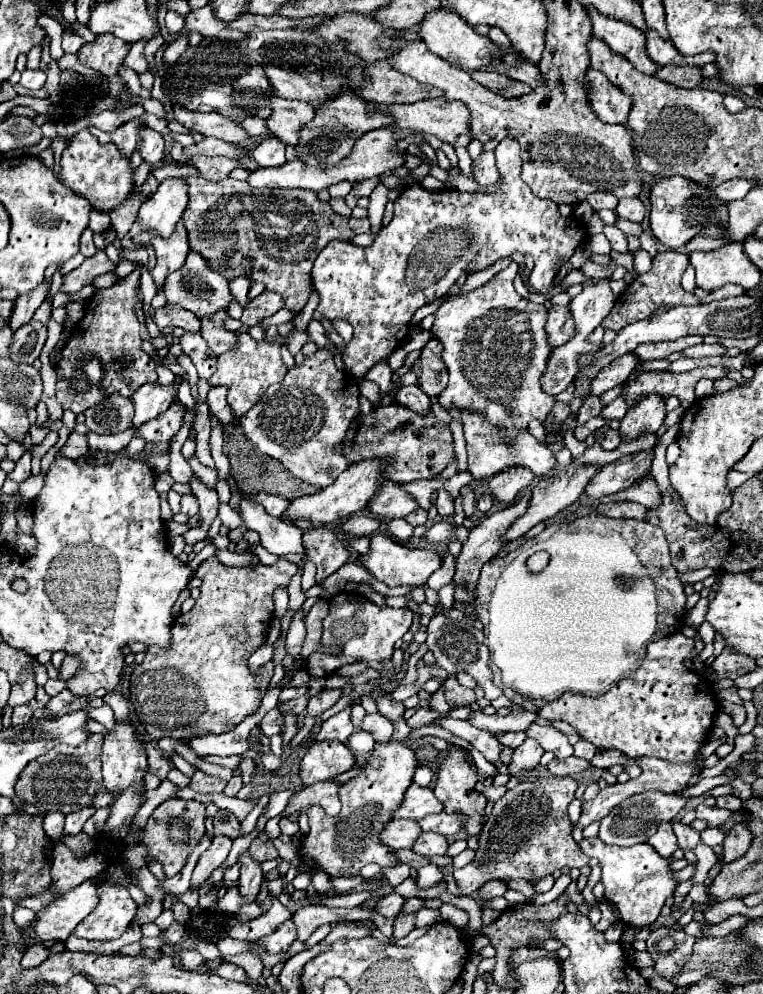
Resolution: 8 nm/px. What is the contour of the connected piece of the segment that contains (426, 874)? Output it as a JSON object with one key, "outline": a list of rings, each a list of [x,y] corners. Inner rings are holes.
{"outline":[[[428,864],[418,869],[417,886],[420,889],[429,889],[439,883],[444,875],[439,867],[434,864]]]}

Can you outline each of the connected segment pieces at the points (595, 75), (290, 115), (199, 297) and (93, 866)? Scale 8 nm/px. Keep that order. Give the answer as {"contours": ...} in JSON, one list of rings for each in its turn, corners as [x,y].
{"contours":[[[[588,67],[588,103],[594,113],[606,123],[626,123],[630,111],[630,97],[614,87],[604,73]]],[[[272,95],[272,115],[266,119],[268,131],[280,137],[286,145],[298,143],[298,131],[312,119],[312,105],[304,105],[304,101],[288,101]]],[[[192,251],[188,253],[184,267],[180,267],[176,273],[168,275],[168,281],[164,281],[164,289],[160,289],[160,293],[166,295],[168,305],[178,305],[186,311],[192,311],[196,317],[212,315],[218,309],[228,309],[228,303],[232,299],[228,281],[224,281],[224,277],[220,277],[220,273],[212,273],[212,269],[208,269],[208,265],[204,265],[204,259]]],[[[56,843],[50,889],[62,895],[86,879],[98,877],[104,869],[106,861],[100,855],[88,855],[84,859],[78,859],[64,843]]]]}

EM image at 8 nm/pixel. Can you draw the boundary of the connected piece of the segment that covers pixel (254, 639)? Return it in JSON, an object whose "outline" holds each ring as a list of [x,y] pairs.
{"outline":[[[212,555],[200,563],[194,575],[202,579],[202,597],[188,613],[175,618],[176,627],[171,630],[170,647],[150,647],[144,663],[134,665],[134,671],[130,675],[130,703],[152,741],[158,741],[162,737],[188,739],[208,733],[226,733],[260,707],[260,699],[272,679],[274,665],[262,665],[258,675],[252,675],[248,671],[248,657],[266,643],[268,625],[274,615],[274,589],[278,585],[288,585],[294,573],[296,565],[290,561],[278,561],[276,565],[258,565],[250,569],[226,567],[218,561],[216,555]]]}

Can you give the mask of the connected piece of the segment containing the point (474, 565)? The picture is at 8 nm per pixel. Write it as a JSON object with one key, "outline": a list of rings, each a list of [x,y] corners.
{"outline":[[[528,495],[522,497],[516,505],[488,515],[484,521],[480,521],[474,529],[470,529],[468,539],[462,543],[462,551],[456,559],[456,573],[454,573],[454,585],[462,585],[466,591],[474,591],[478,585],[480,569],[486,561],[496,557],[496,553],[502,549],[504,541],[500,535],[510,527],[510,523],[524,515],[528,505]]]}

